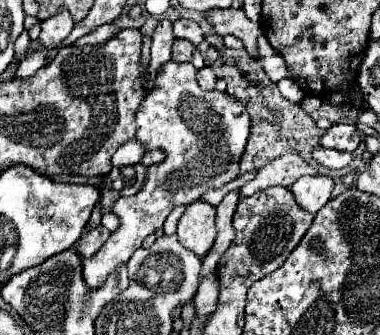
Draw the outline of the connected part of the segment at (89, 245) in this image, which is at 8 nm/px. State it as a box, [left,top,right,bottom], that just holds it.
[76,226,110,258]

